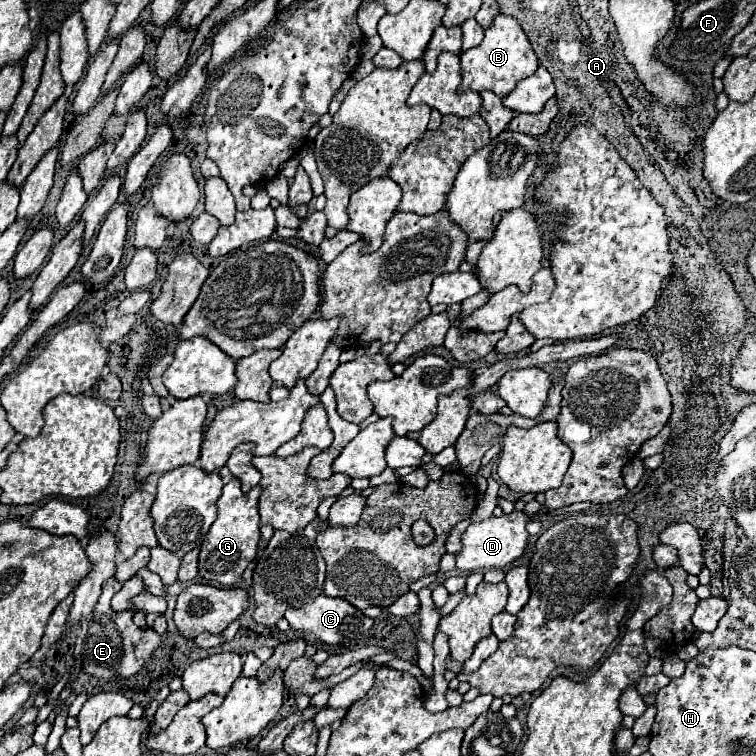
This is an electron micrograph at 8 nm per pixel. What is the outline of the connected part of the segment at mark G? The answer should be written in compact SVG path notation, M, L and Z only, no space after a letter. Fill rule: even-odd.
M231 478L223 486L223 494L217 500L217 520L209 528L201 552L199 552L199 576L203 582L217 582L221 586L233 586L241 580L245 568L255 560L259 544L259 494L261 488L255 486L247 494L241 492L241 482Z

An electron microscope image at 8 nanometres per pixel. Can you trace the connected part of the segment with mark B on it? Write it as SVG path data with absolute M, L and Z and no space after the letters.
M505 14L495 16L491 26L485 30L483 42L475 48L463 50L459 54L459 60L461 60L461 88L471 88L475 92L491 90L501 98L507 96L519 80L533 74L539 66L539 60L527 40L525 32L521 30L519 22Z

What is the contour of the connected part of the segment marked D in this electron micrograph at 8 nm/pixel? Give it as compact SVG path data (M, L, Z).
M511 512L509 516L489 516L481 522L469 524L469 528L461 534L461 552L457 554L457 568L465 570L465 572L473 572L473 570L489 570L489 568L505 568L507 564L511 564L513 560L517 560L525 546L527 546L527 530L525 524L531 518L525 516L523 512Z

